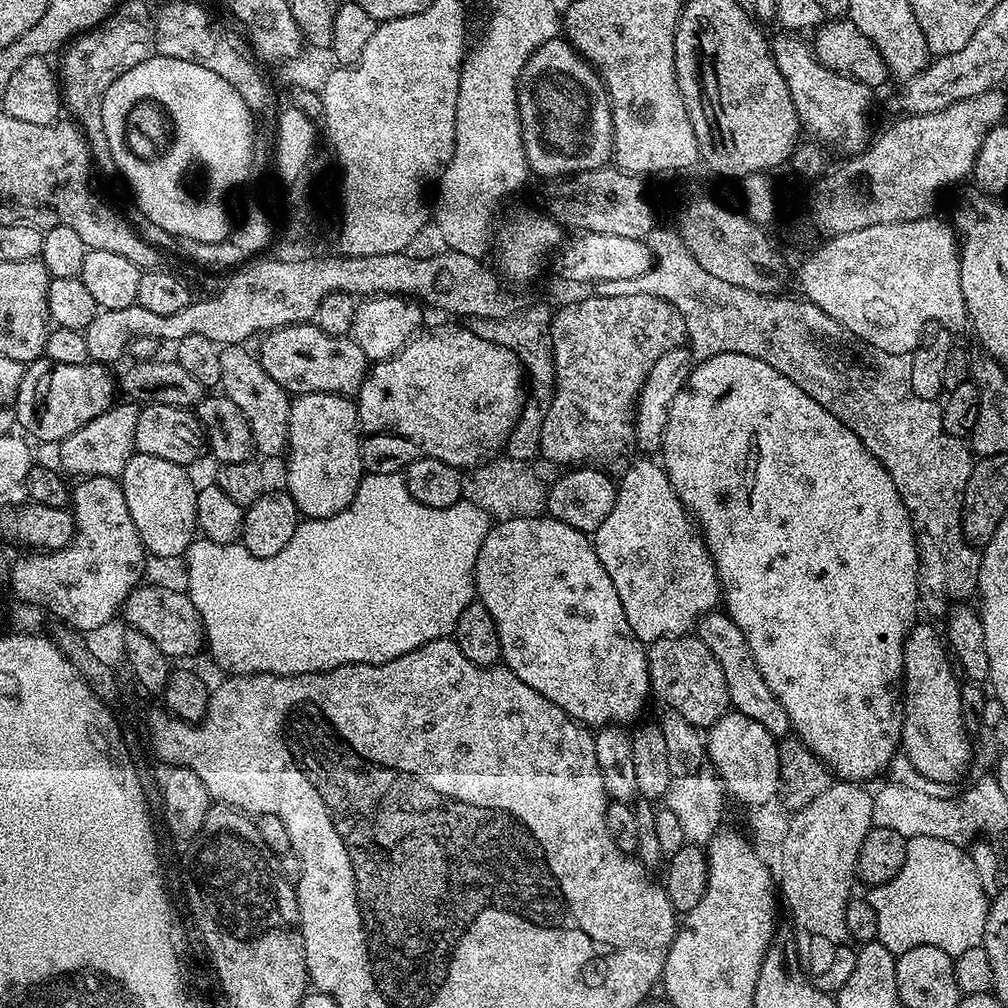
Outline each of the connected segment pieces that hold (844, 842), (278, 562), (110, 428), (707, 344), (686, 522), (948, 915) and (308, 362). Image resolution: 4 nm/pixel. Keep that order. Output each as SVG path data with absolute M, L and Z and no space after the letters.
M834 782L810 806L791 813L786 830L786 842L782 842L782 862L778 869L778 892L792 911L796 949L802 970L819 992L835 994L850 978L856 965L857 949L852 935L846 930L846 906L853 899L852 883L857 883L856 863L872 822L873 793L867 792L860 782Z
M368 472L364 481L358 486L358 494L354 502L346 510L334 514L325 520L301 519L296 527L294 538L286 542L286 546L278 554L270 558L258 558L250 554L243 543L223 544L203 538L193 539L188 547L188 597L194 602L198 614L204 623L207 651L212 651L216 664L225 668L225 673L233 676L257 676L258 674L274 674L275 676L301 676L307 672L329 672L343 664L385 664L402 654L418 650L431 640L448 638L455 633L456 623L466 610L468 604L473 603L476 595L476 563L478 550L482 550L482 542L486 538L490 527L490 517L478 506L461 502L449 508L431 508L422 506L410 494L403 475L400 472L378 474Z
M135 402L123 403L113 403L112 407L98 414L98 418L86 422L86 426L74 430L74 434L59 441L61 464L59 467L69 477L110 476L118 478L126 470L126 462L130 462L130 458L136 452L134 430L138 430L141 405Z
M657 226L646 237L646 243L654 257L652 269L632 280L603 281L603 295L654 294L671 302L686 322L687 339L695 361L708 360L718 354L746 354L779 368L780 362L776 362L778 358L774 356L782 356L784 352L784 332L788 328L800 328L796 332L804 334L804 324L798 324L798 318L794 316L816 314L820 309L817 304L807 302L791 304L784 294L759 296L756 292L730 286L730 282L722 282L722 278L714 278L714 274L704 270L698 258L684 244L679 231L672 229L671 232L668 228Z
M642 459L646 460L634 461L633 464L625 470L624 477L618 480L614 510L610 510L610 514L606 514L606 522L602 522L598 526L598 530L591 533L590 539L594 550L598 554L598 562L602 562L602 566L606 566L606 574L610 574L610 582L614 582L614 590L618 590L618 599L622 602L622 610L626 610L626 622L630 622L630 630L634 630L634 634L637 638L647 646L662 638L689 635L689 633L695 629L698 621L721 603L722 589L720 579L716 573L716 567L712 561L712 556L709 554L708 547L704 541L704 534L694 523L693 517L678 498L678 494L674 494L674 486L670 486L670 478L667 472L664 471L663 467L661 467L657 461L655 464L655 462L652 461L654 459Z
M923 836L907 839L906 862L902 870L890 882L875 885L869 892L866 899L874 906L878 918L877 941L895 956L915 946L934 945L955 958L966 950L982 946L990 900L983 891L974 862L959 844Z
M315 322L274 328L261 340L264 341L260 344L260 352L258 351L260 365L264 367L266 374L270 374L270 378L274 378L274 382L278 382L278 386L296 396L305 396L311 392L332 392L335 396L355 397L370 371L370 362L366 354L362 354L362 346L358 346L351 335L326 334Z

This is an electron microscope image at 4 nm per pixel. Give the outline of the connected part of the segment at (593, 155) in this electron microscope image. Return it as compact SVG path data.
M557 38L546 42L530 57L520 75L516 101L520 107L520 129L528 167L535 175L537 172L547 178L567 178L578 172L605 167L612 160L614 126L608 92L596 69L578 55L567 39Z

